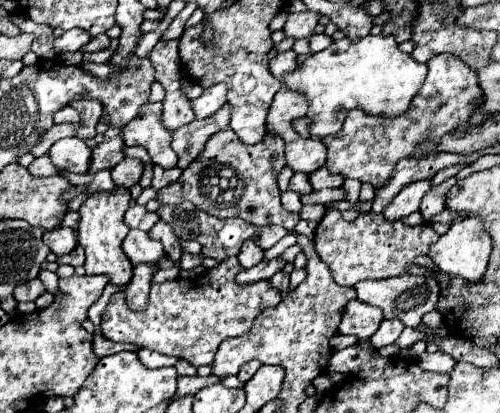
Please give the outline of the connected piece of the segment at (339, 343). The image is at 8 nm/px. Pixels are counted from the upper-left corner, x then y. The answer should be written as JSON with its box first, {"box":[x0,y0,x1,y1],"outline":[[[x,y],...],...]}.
{"box":[331,333,359,351],"outline":[[[335,333],[333,337],[331,337],[331,347],[337,351],[337,349],[345,349],[345,347],[349,347],[349,345],[353,345],[353,343],[357,343],[359,339],[357,337],[353,337],[353,335],[341,335],[341,333]]]}

